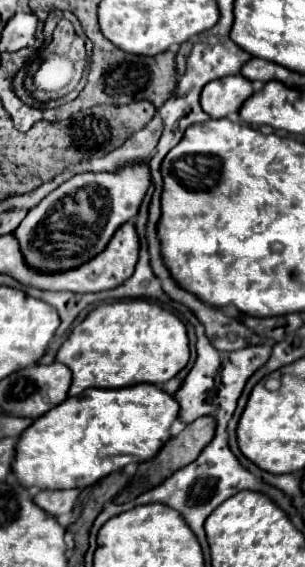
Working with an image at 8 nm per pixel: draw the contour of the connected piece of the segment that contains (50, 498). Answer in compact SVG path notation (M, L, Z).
M41 490L39 494L33 496L33 502L45 510L49 516L57 518L61 514L69 514L75 500L77 500L77 490Z

